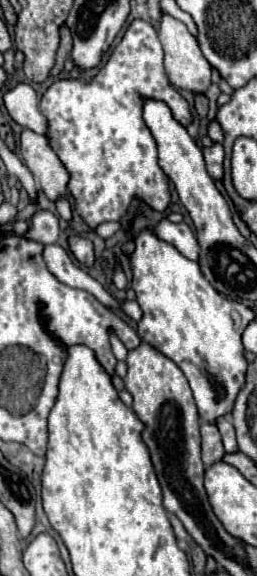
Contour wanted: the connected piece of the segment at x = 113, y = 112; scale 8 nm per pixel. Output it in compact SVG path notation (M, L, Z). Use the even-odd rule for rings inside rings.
M131 21L121 43L115 47L107 65L99 69L93 81L89 83L71 81L71 79L57 81L45 91L39 103L39 109L49 125L47 129L49 145L57 153L61 163L67 167L67 171L71 173L71 181L67 189L69 195L75 199L75 211L87 221L91 229L95 229L99 223L105 221L119 221L129 209L133 197L141 197L155 211L165 211L169 207L171 195L167 187L167 175L157 165L157 145L141 117L141 107L143 107L141 97L153 97L165 101L179 123L183 125L191 123L191 111L187 101L171 87L165 75L163 49L155 29L147 21Z

